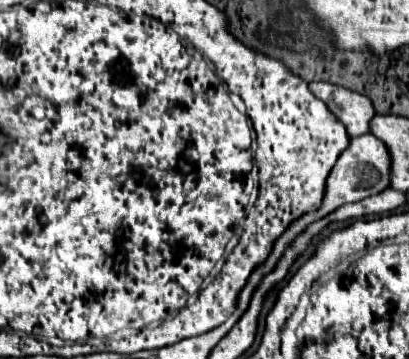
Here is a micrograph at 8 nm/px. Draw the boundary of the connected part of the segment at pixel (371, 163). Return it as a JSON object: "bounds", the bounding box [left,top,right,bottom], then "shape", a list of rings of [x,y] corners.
{"bounds":[253,134,391,286],"shape":[[[365,134],[365,136],[355,136],[355,138],[351,138],[347,150],[341,152],[339,160],[335,162],[335,166],[333,166],[333,170],[331,170],[331,174],[329,174],[329,178],[327,178],[327,182],[325,182],[325,194],[323,194],[321,206],[319,206],[317,210],[313,210],[313,212],[303,214],[301,218],[297,218],[276,240],[273,245],[273,250],[269,252],[269,258],[267,258],[261,266],[257,266],[257,270],[253,270],[253,272],[255,272],[255,286],[259,284],[259,280],[261,280],[267,272],[271,272],[271,270],[275,268],[275,264],[277,264],[277,260],[281,258],[281,254],[283,254],[283,250],[287,248],[287,244],[290,244],[303,232],[305,226],[309,226],[311,222],[327,216],[329,212],[333,212],[335,208],[339,208],[339,206],[343,206],[343,204],[347,204],[347,202],[357,202],[357,200],[363,200],[363,198],[367,198],[367,196],[371,196],[371,194],[377,194],[377,192],[385,190],[385,188],[389,186],[389,164],[391,164],[391,162],[389,162],[389,152],[387,152],[385,144],[383,144],[381,140],[377,140],[373,134]]]}

